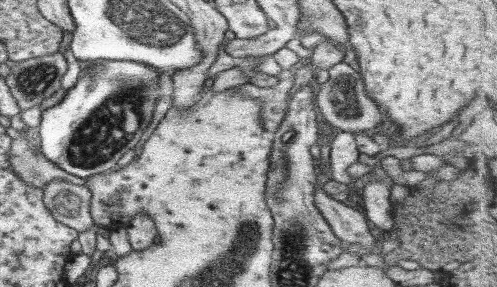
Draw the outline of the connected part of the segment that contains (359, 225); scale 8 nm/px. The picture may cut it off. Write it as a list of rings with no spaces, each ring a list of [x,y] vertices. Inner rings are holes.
[[[314,185],[313,189],[314,205],[330,226],[332,233],[346,245],[360,244],[359,256],[371,253],[376,231],[365,217],[358,210],[330,199],[318,185]]]

